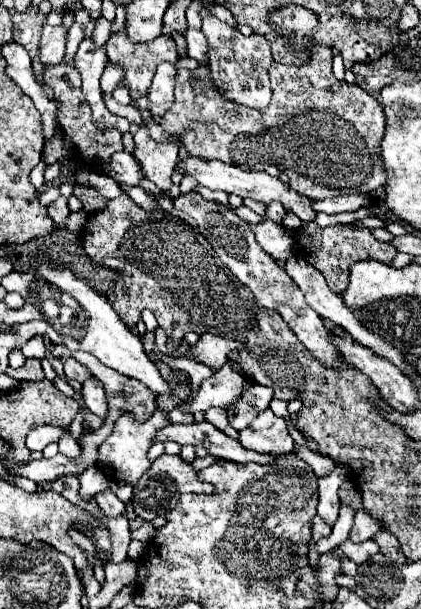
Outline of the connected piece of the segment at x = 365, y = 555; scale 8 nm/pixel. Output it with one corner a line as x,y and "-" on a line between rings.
349,539
343,543
343,545
339,545
341,549
343,549
343,553
351,559
351,561
355,561
357,565
361,565
363,561
367,561
371,555
375,555
375,553
379,553
381,549
379,549
379,545
371,539
371,541
365,541
365,543
351,543

